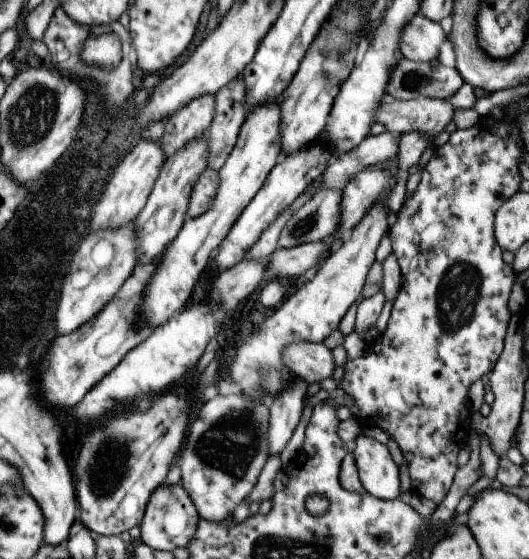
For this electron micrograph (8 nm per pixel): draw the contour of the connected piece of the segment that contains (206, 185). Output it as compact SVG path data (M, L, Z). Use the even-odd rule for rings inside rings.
M205 169L196 183L193 185L189 195L186 218L197 218L204 213L214 199L218 185L218 172L216 170Z

